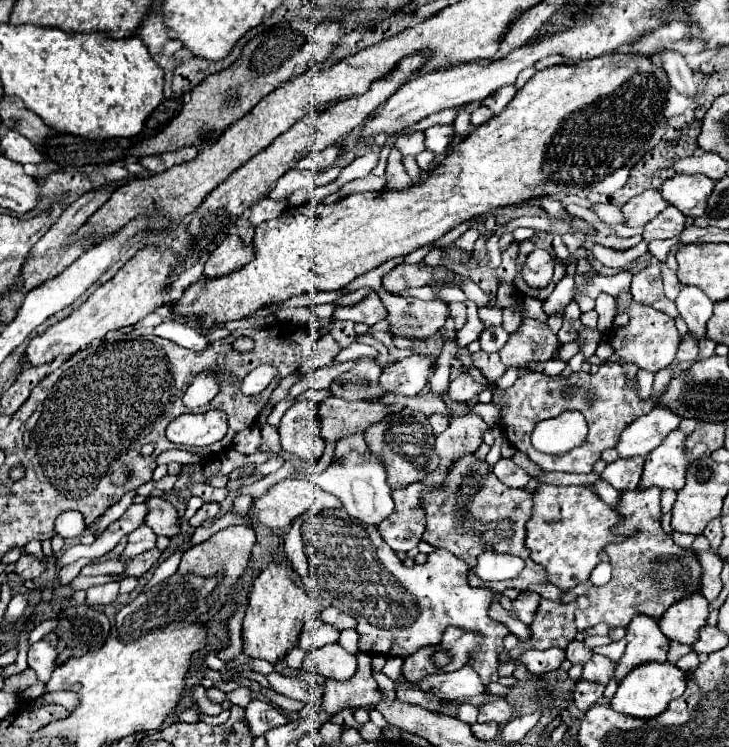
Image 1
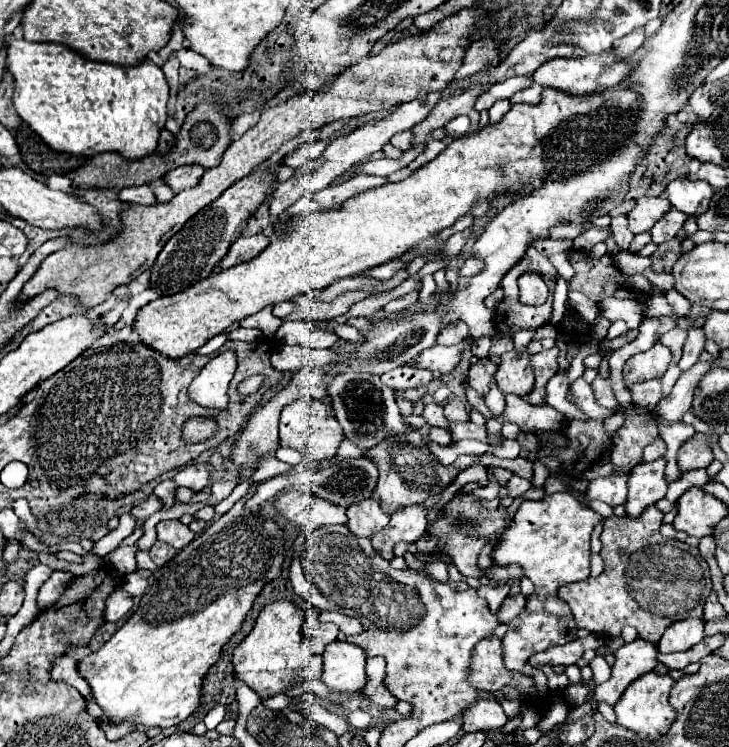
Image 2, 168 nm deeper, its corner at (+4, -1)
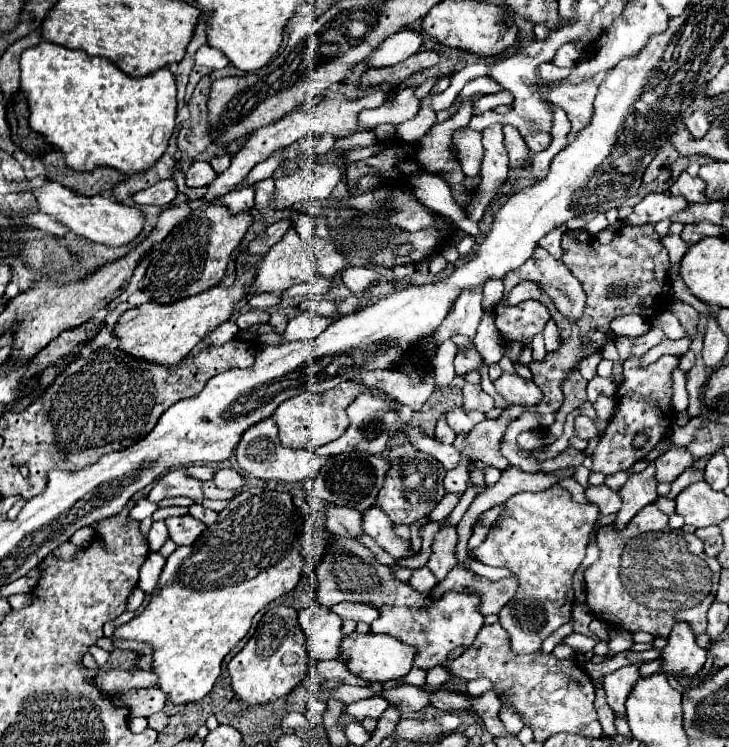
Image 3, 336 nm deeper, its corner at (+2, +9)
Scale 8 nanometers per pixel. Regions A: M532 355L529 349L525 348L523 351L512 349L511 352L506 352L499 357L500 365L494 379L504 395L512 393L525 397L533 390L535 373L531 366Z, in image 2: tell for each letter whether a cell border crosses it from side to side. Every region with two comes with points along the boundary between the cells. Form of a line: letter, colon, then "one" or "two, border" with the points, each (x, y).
A: one

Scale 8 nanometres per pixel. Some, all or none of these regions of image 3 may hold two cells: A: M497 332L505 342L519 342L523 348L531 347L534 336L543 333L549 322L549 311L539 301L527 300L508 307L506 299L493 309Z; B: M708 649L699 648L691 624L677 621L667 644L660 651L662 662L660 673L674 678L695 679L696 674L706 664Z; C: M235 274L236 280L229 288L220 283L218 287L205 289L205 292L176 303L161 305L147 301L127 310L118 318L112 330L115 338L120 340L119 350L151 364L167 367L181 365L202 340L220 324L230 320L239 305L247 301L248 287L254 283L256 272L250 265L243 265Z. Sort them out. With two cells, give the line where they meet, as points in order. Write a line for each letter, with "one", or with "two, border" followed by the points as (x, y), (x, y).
A: one
B: one
C: one

